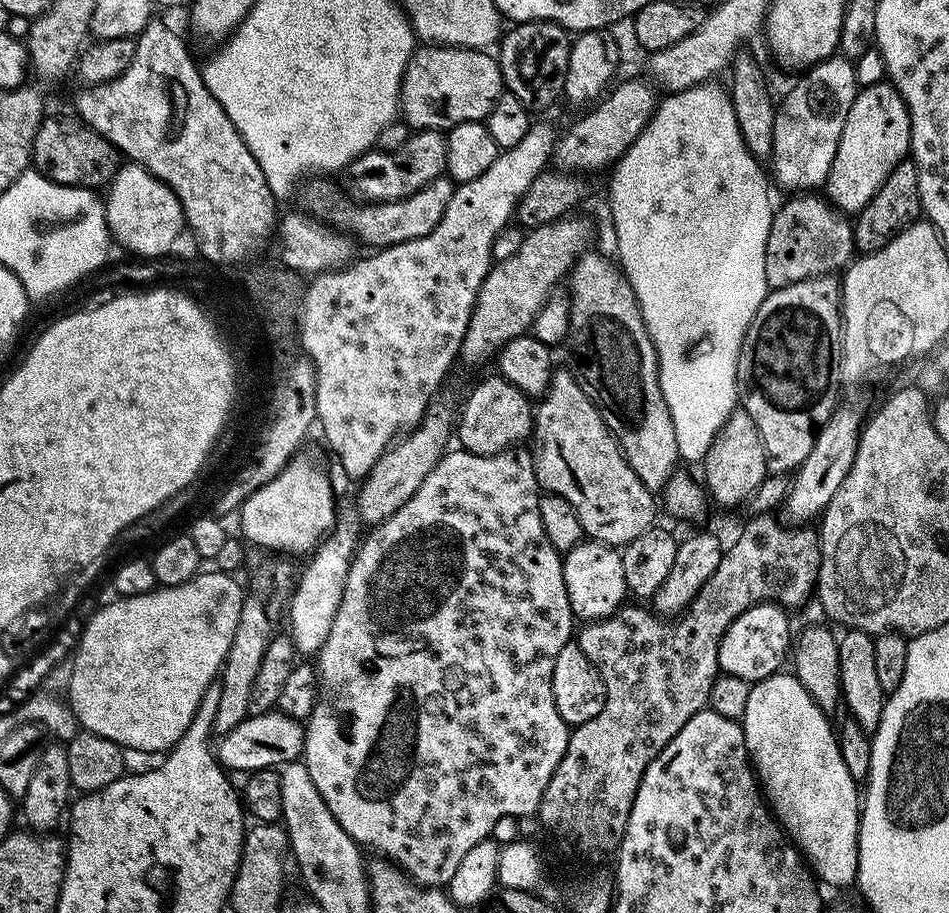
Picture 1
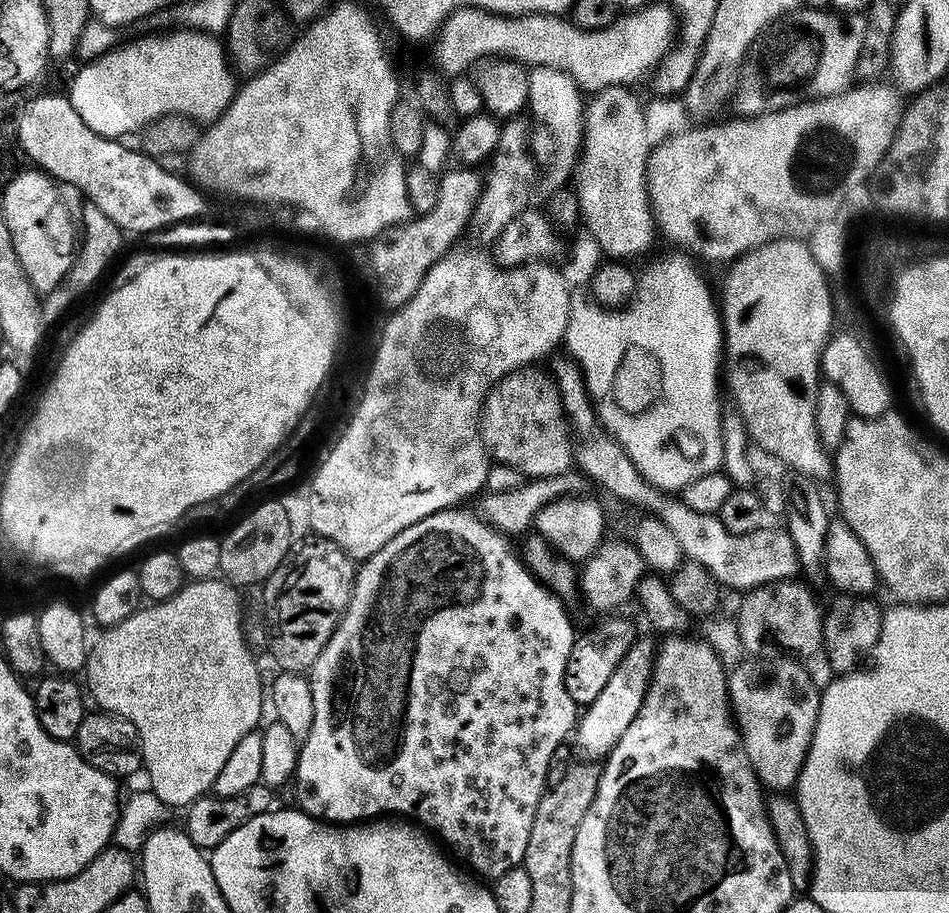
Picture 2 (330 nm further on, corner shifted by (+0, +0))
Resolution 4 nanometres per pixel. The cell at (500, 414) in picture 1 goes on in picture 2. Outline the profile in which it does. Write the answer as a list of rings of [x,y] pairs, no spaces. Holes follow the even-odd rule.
[[[540,366],[519,368],[506,374],[488,392],[484,406],[480,409],[480,439],[485,449],[497,464],[514,466],[525,478],[553,476],[569,471],[574,464],[574,437],[564,417],[564,407],[556,381]]]

